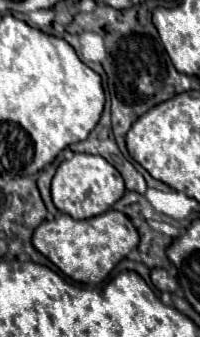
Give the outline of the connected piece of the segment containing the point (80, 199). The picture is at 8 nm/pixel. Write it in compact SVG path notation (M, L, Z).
M75 153L69 161L63 161L59 165L51 183L51 195L59 211L71 215L73 219L91 219L109 211L125 195L125 183L119 171L103 157Z

